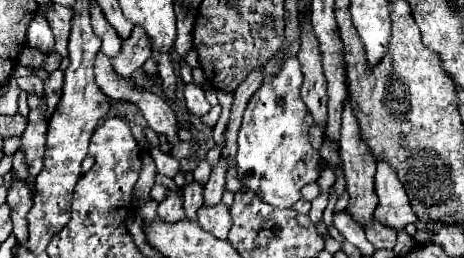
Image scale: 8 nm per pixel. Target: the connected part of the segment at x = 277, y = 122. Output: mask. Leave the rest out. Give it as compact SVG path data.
M294 56L284 62L282 70L270 82L264 82L258 92L254 92L238 130L238 176L246 188L262 196L262 200L274 208L290 208L300 200L300 188L318 180L320 154L308 140L314 120L300 98L300 86L302 70Z

